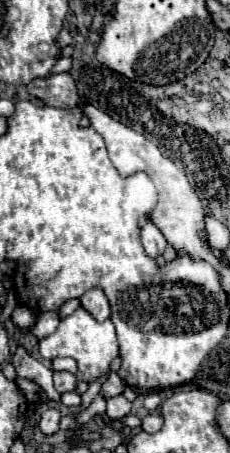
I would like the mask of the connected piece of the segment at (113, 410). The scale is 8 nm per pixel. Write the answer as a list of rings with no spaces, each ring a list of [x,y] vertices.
[[[109,398],[109,400],[107,400],[107,412],[105,412],[105,414],[107,414],[111,420],[115,420],[115,418],[123,418],[123,416],[127,416],[127,414],[131,412],[131,408],[131,402]]]

